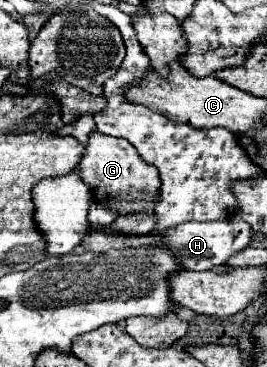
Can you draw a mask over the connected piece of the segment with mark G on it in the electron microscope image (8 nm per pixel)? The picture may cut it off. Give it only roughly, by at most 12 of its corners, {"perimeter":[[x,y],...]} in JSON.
{"perimeter":[[90,135],[80,177],[122,215],[152,211],[160,177],[126,139]]}

